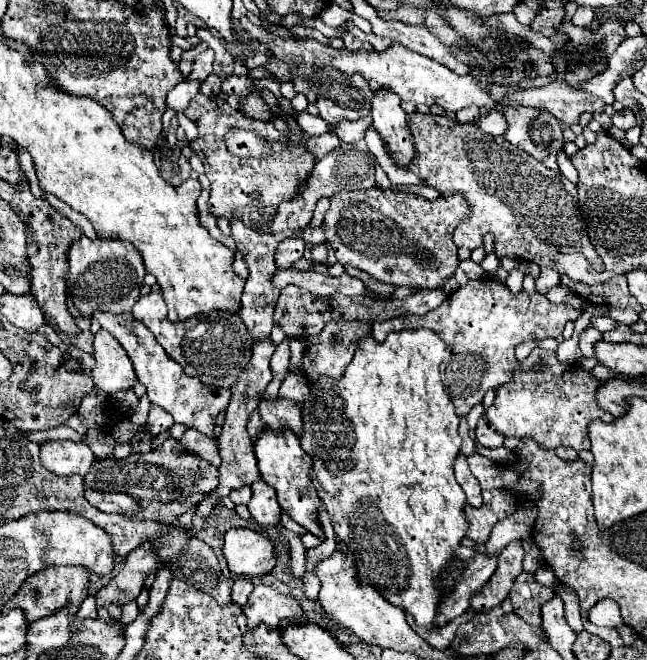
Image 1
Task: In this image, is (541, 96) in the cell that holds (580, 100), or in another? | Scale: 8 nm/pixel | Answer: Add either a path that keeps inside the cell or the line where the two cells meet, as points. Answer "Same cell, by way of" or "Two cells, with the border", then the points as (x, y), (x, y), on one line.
Same cell, by way of (560, 95)

